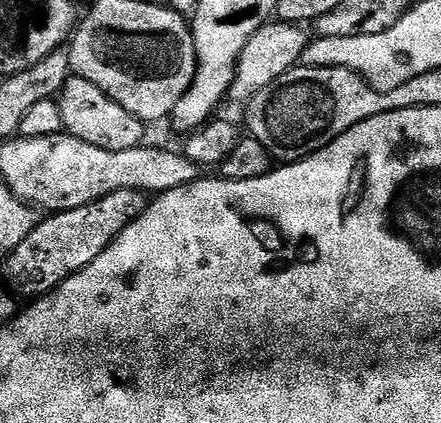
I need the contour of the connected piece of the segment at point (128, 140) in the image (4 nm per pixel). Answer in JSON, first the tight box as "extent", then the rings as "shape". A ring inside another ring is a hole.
{"extent":[58,75,145,151],"shape":[[[69,75],[60,91],[58,103],[62,110],[64,132],[74,138],[108,151],[130,150],[145,143],[145,121],[134,118],[134,114],[130,114],[130,110],[118,106],[118,102],[114,102],[114,98],[110,98],[102,90],[98,90],[98,86],[94,86],[94,82],[86,82],[86,78]]]}

